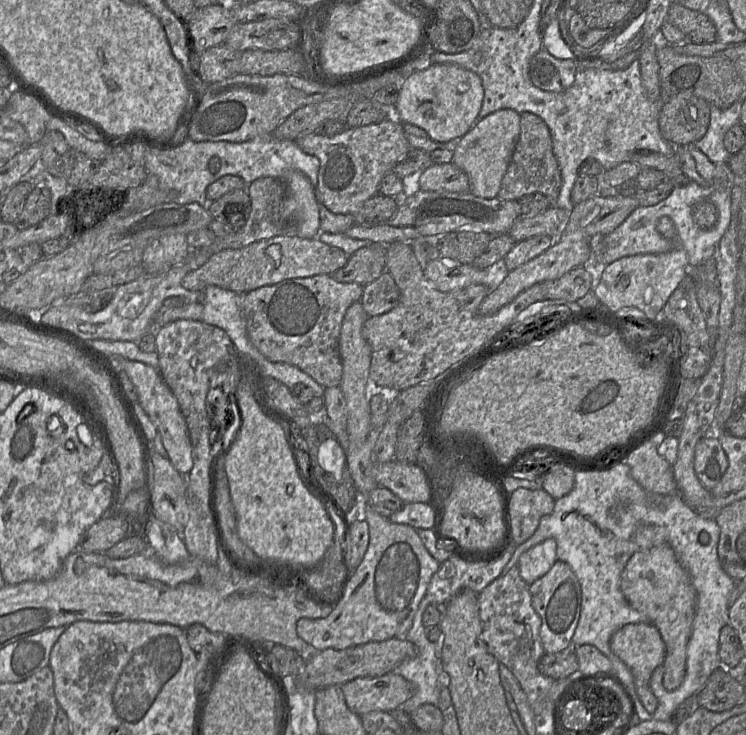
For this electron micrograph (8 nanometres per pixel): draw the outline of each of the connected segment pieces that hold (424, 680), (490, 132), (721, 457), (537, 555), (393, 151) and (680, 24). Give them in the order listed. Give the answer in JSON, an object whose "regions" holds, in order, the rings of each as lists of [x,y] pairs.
{"regions":[[[[425,595],[414,615],[412,626],[405,636],[405,639],[416,646],[417,655],[402,662],[394,671],[410,681],[415,687],[414,695],[399,707],[408,714],[424,704],[437,706],[442,686],[448,687],[449,677],[442,667],[440,657],[436,653],[435,643],[427,639],[426,628],[422,624],[422,615],[425,608],[430,604],[432,603],[430,603],[430,600]]],[[[500,109],[479,120],[459,140],[452,163],[468,175],[473,195],[488,199],[498,197],[520,131],[520,114],[511,109]]],[[[714,433],[703,437],[694,452],[694,470],[701,484],[708,490],[713,489],[727,467],[728,459],[719,437]]],[[[546,539],[521,554],[518,560],[520,575],[530,585],[545,575],[556,560],[556,541]]],[[[393,110],[385,119],[370,125],[346,127],[333,136],[321,133],[308,134],[297,138],[295,142],[304,152],[319,159],[315,187],[318,202],[333,213],[351,214],[357,220],[361,205],[378,193],[383,177],[393,171],[395,165],[412,149],[402,122],[394,117]]],[[[672,2],[667,21],[694,44],[709,44],[716,41],[716,27],[704,12],[691,10],[681,3]]]]}

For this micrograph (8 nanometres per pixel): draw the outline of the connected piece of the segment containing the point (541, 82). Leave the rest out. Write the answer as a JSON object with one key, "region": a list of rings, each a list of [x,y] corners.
{"region":[[[543,48],[529,60],[530,80],[541,90],[561,92],[573,85],[577,61],[556,58]]]}

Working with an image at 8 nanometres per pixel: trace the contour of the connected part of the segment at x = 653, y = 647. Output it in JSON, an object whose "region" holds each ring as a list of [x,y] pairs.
{"region":[[[649,623],[626,624],[618,629],[610,638],[611,651],[630,669],[636,693],[648,713],[653,715],[658,706],[658,700],[650,689],[650,679],[653,671],[662,665],[666,649],[658,629]]]}

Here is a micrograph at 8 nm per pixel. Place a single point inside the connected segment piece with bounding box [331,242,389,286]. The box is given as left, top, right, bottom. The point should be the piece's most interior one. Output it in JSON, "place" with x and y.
{"place":[365,265]}

